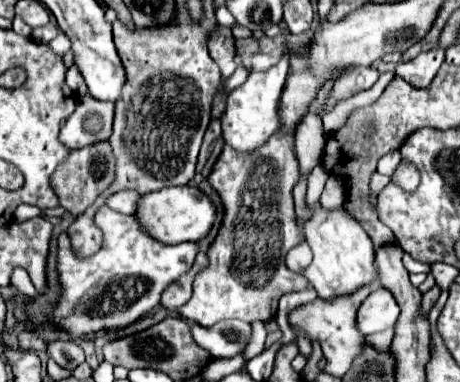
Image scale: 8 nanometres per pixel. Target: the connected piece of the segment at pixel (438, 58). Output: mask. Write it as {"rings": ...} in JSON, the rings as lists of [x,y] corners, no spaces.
{"rings":[[[432,49],[426,53],[420,53],[412,59],[412,63],[398,63],[396,75],[408,81],[412,87],[428,87],[438,73],[440,65],[444,63],[444,49]]]}

